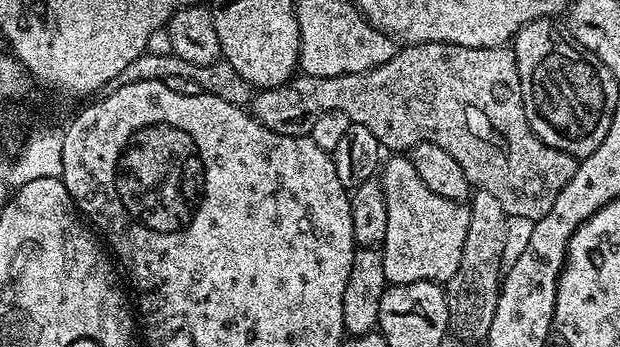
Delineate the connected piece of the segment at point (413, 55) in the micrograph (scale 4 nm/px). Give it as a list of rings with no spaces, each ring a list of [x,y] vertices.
[[[430,42],[429,44],[414,44],[401,47],[396,55],[390,58],[390,62],[386,62],[377,68],[371,68],[368,72],[346,74],[345,76],[306,76],[300,74],[289,83],[279,84],[276,88],[266,88],[257,91],[250,101],[250,115],[262,127],[269,128],[272,132],[277,132],[283,136],[297,137],[308,136],[312,131],[314,122],[318,122],[318,118],[322,118],[322,114],[341,112],[348,116],[351,123],[366,126],[366,130],[370,130],[370,134],[374,134],[374,138],[378,138],[380,145],[385,149],[392,148],[388,150],[391,150],[393,153],[403,153],[405,150],[413,148],[415,144],[421,144],[422,142],[437,144],[438,146],[442,146],[442,150],[446,150],[446,154],[450,154],[450,158],[454,158],[454,162],[458,162],[462,166],[462,174],[466,174],[469,185],[473,189],[481,188],[482,190],[487,190],[490,194],[494,194],[494,198],[498,198],[498,202],[502,202],[502,210],[506,210],[509,217],[521,216],[522,218],[530,218],[535,222],[542,219],[550,211],[558,198],[558,194],[562,194],[562,190],[570,182],[570,178],[574,178],[578,167],[578,160],[575,156],[546,146],[536,137],[534,130],[529,126],[528,119],[526,118],[524,85],[525,81],[520,79],[518,66],[516,65],[516,56],[513,54],[511,47],[475,48],[474,46]]]

